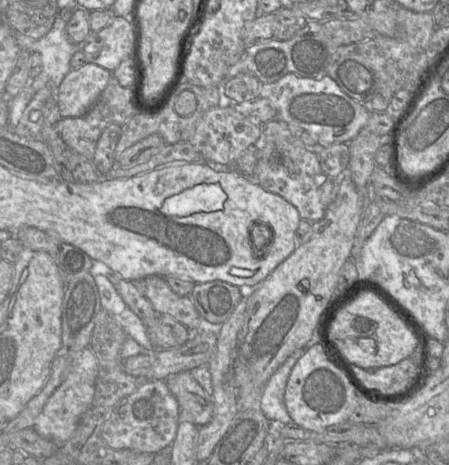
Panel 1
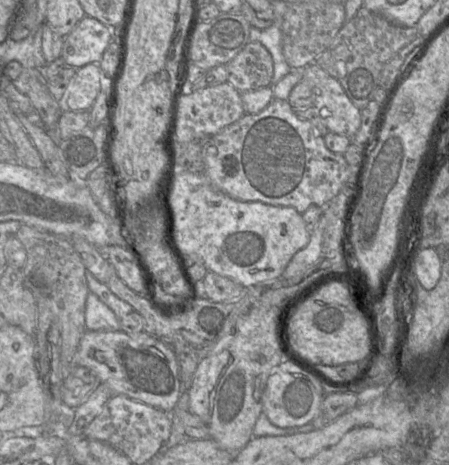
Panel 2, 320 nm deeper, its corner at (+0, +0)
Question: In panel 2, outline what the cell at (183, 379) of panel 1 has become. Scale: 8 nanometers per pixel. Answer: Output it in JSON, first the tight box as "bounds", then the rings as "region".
{"bounds":[75,330,182,414],"region":[[[86,330],[75,355],[75,366],[91,370],[113,394],[123,394],[169,414],[182,393],[175,353],[146,332],[128,335],[122,331]]]}

